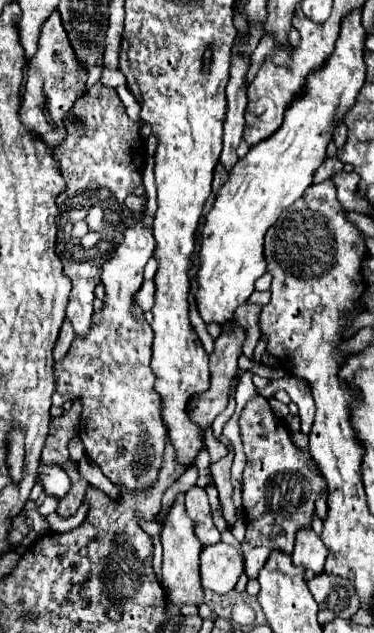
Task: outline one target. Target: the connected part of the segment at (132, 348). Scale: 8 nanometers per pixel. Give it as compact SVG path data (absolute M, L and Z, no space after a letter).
M131 218L123 242L101 272L105 286L103 308L93 312L89 334L81 342L73 342L65 358L53 366L57 380L53 404L63 406L75 398L83 402L79 438L85 454L123 490L147 490L157 482L167 438L167 428L161 420L161 398L153 390L155 376L149 366L153 330L143 318L143 310L133 304L143 284L143 266L153 256L153 250L153 230Z

